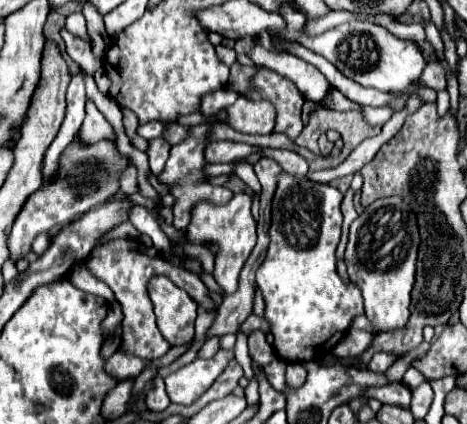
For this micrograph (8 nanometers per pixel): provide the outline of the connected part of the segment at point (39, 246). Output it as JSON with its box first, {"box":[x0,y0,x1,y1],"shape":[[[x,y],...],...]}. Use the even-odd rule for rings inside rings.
{"box":[31,229,57,255],"shape":[[[53,229],[53,231],[49,231],[49,233],[41,233],[41,235],[33,241],[33,245],[31,245],[31,253],[37,253],[37,255],[39,255],[39,253],[43,253],[43,251],[47,249],[47,245],[49,245],[47,241],[49,241],[55,233],[57,233],[55,229]]]}

